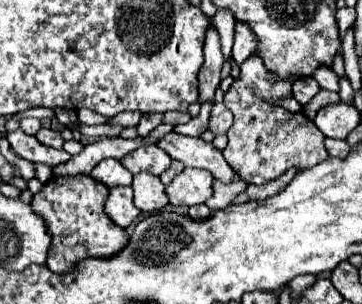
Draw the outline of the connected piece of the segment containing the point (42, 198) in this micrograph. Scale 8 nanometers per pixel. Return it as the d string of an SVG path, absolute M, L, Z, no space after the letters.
M90 175L54 177L32 199L32 209L42 215L52 231L52 247L48 253L48 269L54 273L70 273L80 261L90 257L114 257L128 243L128 233L114 225L104 213L108 187Z

